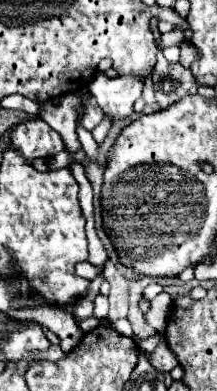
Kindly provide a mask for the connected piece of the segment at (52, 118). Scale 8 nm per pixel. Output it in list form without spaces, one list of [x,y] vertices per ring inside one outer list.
[[[67,93],[57,105],[51,101],[41,103],[41,117],[45,123],[49,123],[57,133],[61,133],[65,151],[77,153],[81,149],[81,143],[75,133],[75,123],[77,123],[77,105],[79,105],[79,95],[77,93]]]

